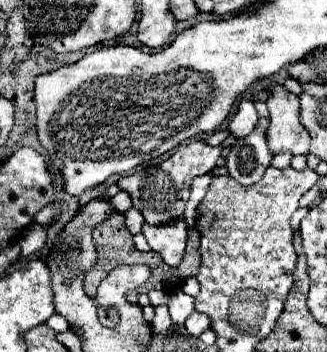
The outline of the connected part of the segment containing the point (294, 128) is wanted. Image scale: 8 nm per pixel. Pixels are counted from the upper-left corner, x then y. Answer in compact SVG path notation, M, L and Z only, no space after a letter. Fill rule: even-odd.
M277 84L269 88L267 108L267 140L271 152L287 150L291 154L307 154L311 138L309 132L299 124L299 98L291 94L285 86Z

